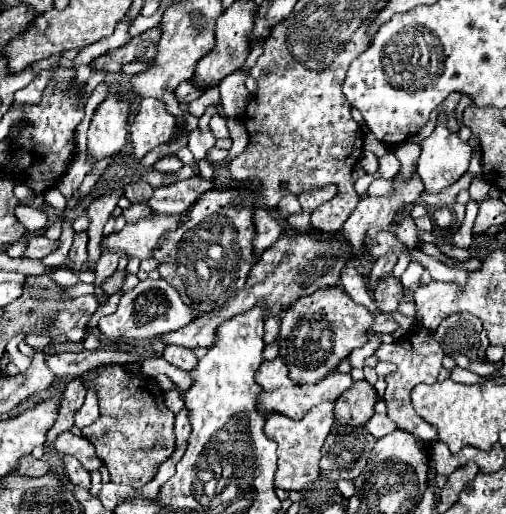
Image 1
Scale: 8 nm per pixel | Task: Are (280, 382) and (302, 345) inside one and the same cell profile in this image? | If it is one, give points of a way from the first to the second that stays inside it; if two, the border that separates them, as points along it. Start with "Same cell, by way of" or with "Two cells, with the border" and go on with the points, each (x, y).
Two cells, with the border (279, 354), (287, 363), (289, 376), (299, 384), (317, 383), (320, 379), (326, 378), (326, 375), (337, 371)

